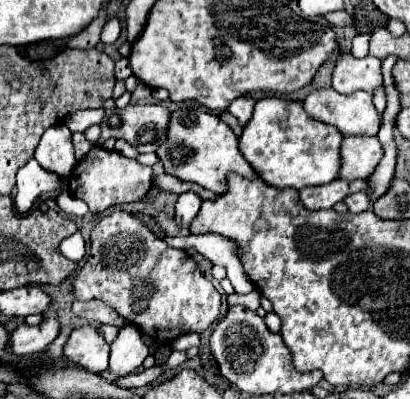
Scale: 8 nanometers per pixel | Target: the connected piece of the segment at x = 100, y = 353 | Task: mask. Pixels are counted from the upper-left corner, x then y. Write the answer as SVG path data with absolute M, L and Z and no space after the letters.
M93 325L73 329L69 341L63 347L63 355L95 373L101 373L109 367L109 343Z

